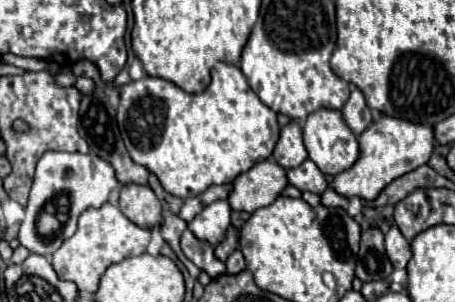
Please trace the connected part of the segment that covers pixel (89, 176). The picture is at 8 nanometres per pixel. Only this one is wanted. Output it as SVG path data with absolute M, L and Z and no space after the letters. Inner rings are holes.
M45 153L37 163L25 219L19 229L21 245L39 255L53 255L61 243L75 233L79 215L89 207L101 207L107 203L111 189L117 187L119 181L113 165L93 153Z

